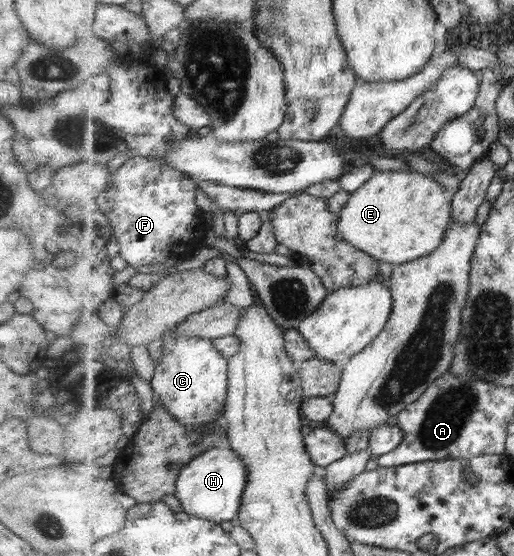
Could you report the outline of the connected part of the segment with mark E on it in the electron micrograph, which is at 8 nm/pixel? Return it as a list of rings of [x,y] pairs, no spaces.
[[[415,170],[412,171],[376,171],[375,175],[352,193],[351,199],[343,211],[339,211],[337,228],[347,242],[357,249],[373,256],[379,261],[390,264],[404,264],[435,251],[445,239],[445,231],[453,225],[452,198],[435,177]]]

